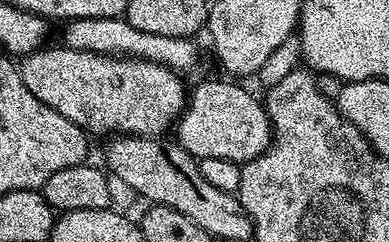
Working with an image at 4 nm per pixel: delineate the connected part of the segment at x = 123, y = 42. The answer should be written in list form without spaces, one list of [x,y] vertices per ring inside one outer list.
[[[123,17],[115,19],[70,19],[64,24],[64,46],[73,50],[90,51],[97,55],[128,56],[157,62],[178,73],[186,73],[197,63],[197,47],[193,39],[183,37],[155,37],[132,27]]]

